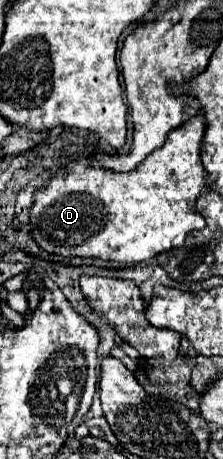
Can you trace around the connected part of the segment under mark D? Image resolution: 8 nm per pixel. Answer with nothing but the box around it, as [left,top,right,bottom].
[30,115,206,265]

